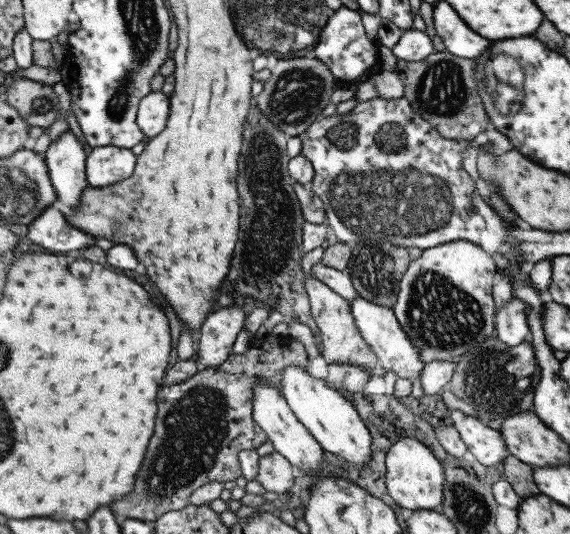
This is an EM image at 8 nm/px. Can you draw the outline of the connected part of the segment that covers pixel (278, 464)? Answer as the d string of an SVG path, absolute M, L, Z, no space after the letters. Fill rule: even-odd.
M272 452L258 458L258 472L254 479L264 490L275 492L284 498L292 484L296 472L293 466L278 452Z

